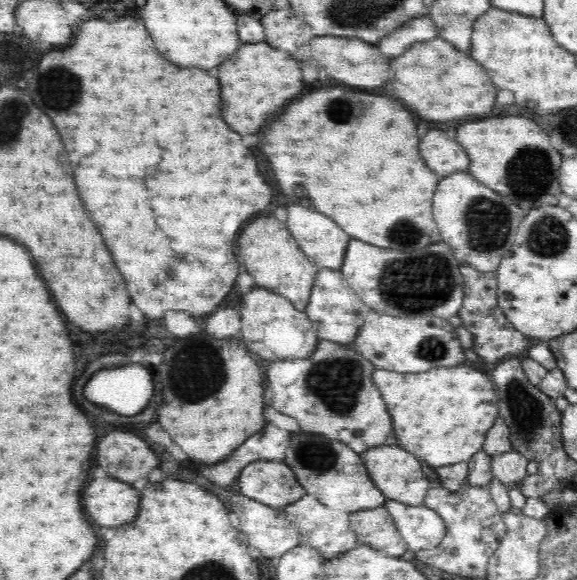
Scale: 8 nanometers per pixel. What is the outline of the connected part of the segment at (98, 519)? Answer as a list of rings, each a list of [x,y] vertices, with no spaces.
[[[94,478],[82,492],[86,514],[100,526],[118,526],[134,520],[139,494],[130,484],[114,478]]]

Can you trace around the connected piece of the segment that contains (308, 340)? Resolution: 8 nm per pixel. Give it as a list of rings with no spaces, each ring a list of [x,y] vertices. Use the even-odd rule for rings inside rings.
[[[258,287],[242,296],[240,302],[241,338],[246,348],[266,360],[307,358],[314,352],[319,341],[317,332],[305,312],[300,312],[287,298]]]

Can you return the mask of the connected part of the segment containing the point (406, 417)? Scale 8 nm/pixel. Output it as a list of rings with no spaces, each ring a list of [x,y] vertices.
[[[465,365],[419,373],[374,369],[372,380],[391,416],[400,447],[432,468],[470,462],[484,448],[487,430],[499,415],[499,396],[488,374]]]

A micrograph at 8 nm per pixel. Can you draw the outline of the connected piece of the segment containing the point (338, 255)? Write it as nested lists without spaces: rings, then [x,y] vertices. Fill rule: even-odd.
[[[288,206],[286,226],[302,252],[319,268],[340,270],[350,238],[328,216]]]

